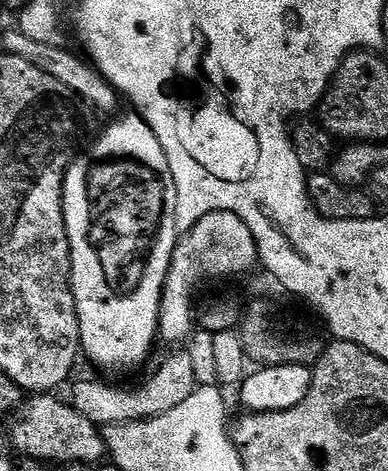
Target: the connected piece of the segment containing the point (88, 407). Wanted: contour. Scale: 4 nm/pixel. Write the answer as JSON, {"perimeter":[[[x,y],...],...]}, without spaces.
{"perimeter":[[[176,349],[160,363],[160,368],[141,385],[137,391],[127,391],[124,387],[111,387],[108,383],[99,383],[96,379],[77,378],[71,384],[70,402],[74,410],[82,413],[86,421],[99,425],[101,428],[111,423],[139,423],[141,419],[153,419],[162,413],[170,413],[170,409],[182,405],[190,393],[197,389],[194,377],[193,362],[187,350]]]}

